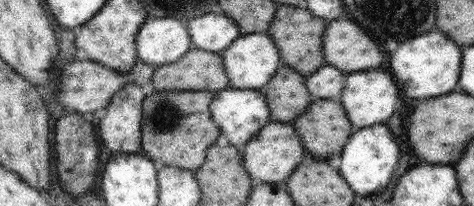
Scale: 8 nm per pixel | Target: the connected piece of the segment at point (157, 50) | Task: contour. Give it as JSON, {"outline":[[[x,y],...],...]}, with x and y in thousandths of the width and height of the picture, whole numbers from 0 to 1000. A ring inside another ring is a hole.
{"outline":[[[310,92],[302,107],[289,146],[285,175],[285,257],[302,306],[323,325],[359,311],[373,296],[397,238],[405,238],[399,165],[390,131],[373,92]]]}

